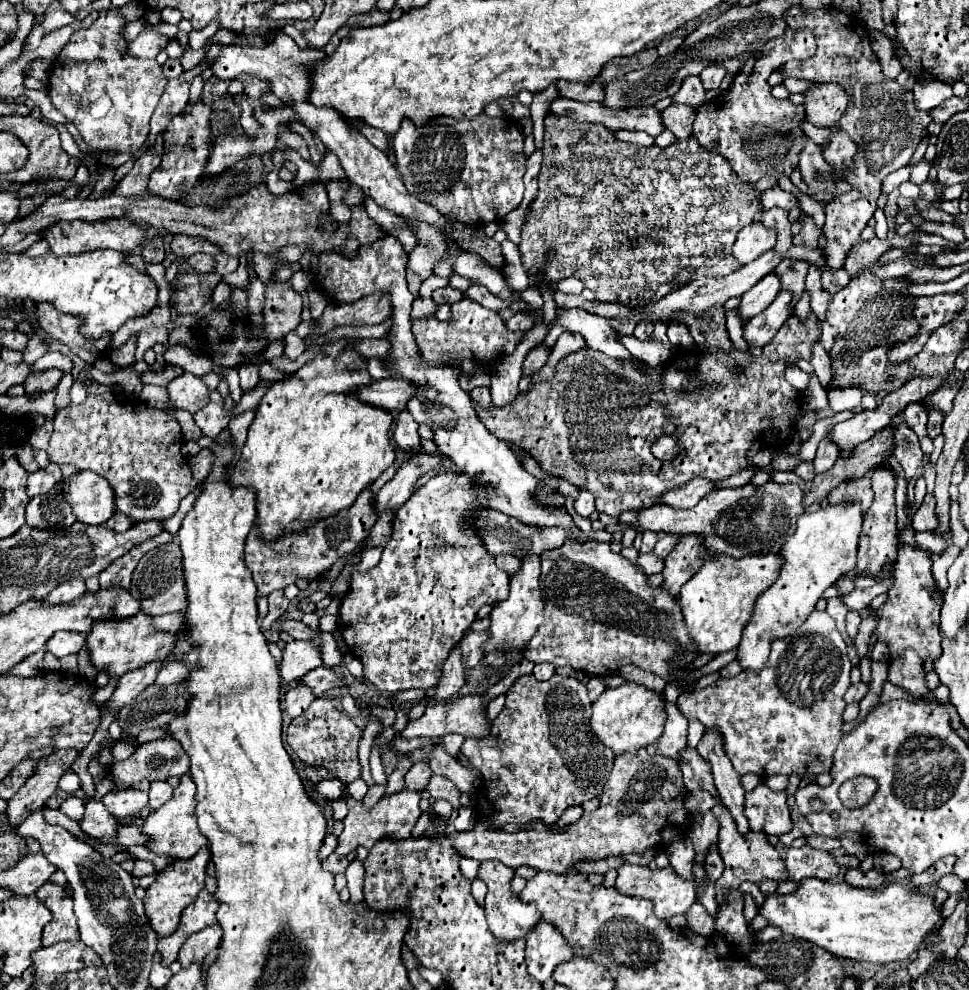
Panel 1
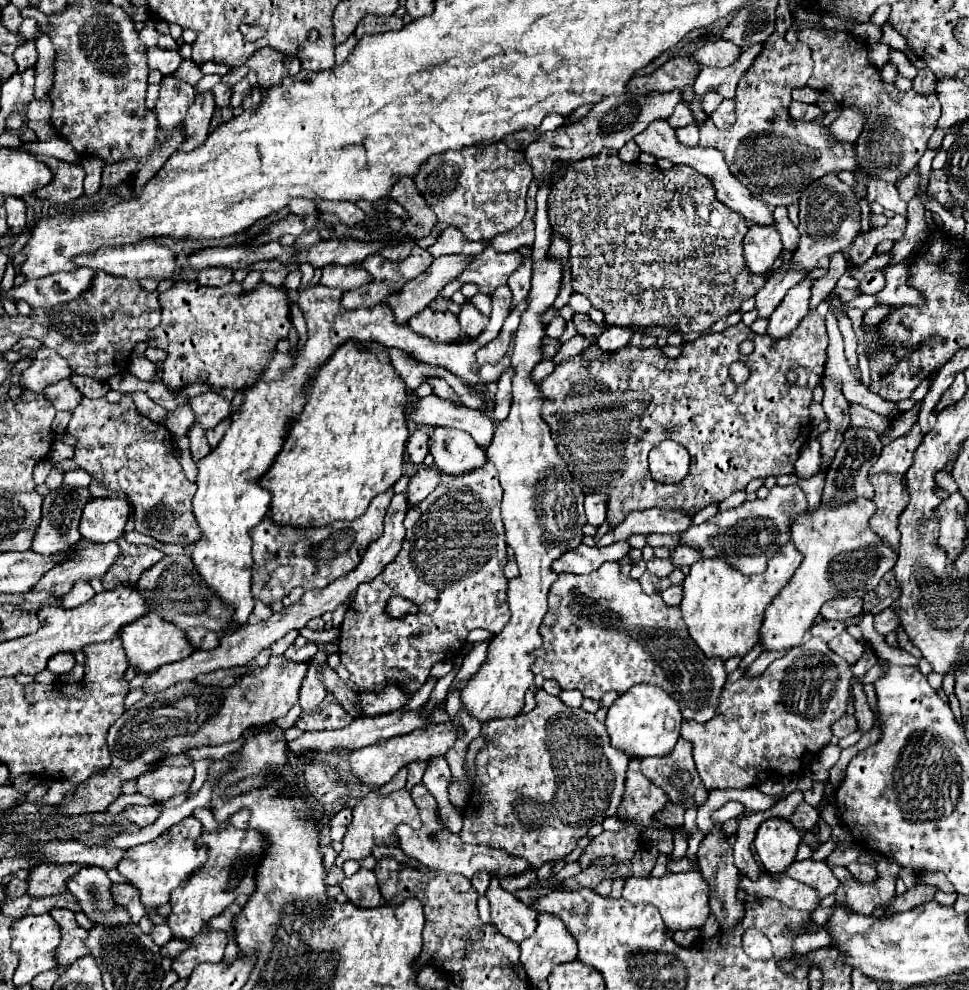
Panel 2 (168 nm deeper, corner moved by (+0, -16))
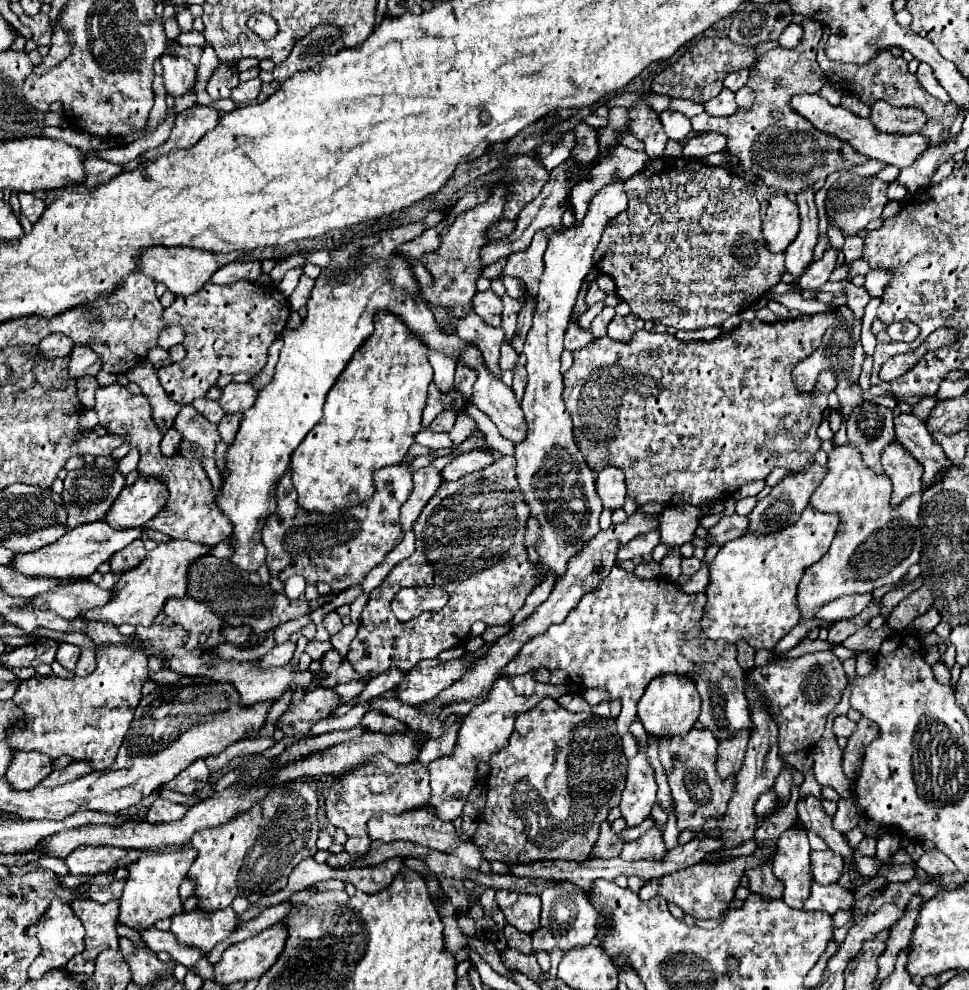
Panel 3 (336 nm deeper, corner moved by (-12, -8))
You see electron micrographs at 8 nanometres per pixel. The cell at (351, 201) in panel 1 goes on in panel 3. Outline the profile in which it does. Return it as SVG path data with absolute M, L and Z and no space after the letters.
M239 280L225 286L207 282L201 290L197 290L191 296L175 296L173 304L163 312L163 322L165 326L179 324L185 330L183 348L187 356L181 362L157 370L161 386L175 402L191 404L195 398L205 396L209 386L213 386L221 374L247 372L249 376L255 376L261 370L261 366L267 362L267 348L285 330L289 312L291 308L287 304L287 298L281 294L281 290L271 290L271 286L257 286L255 282L249 280Z

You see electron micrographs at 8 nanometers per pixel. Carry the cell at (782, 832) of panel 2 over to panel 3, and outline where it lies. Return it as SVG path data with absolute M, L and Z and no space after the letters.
M799 826L787 828L775 848L773 856L773 872L785 884L783 900L791 908L801 908L805 896L809 896L809 840L807 832Z

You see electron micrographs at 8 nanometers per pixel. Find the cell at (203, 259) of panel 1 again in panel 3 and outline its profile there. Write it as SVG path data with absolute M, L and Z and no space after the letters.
M253 260L253 262L231 262L221 266L213 276L211 282L213 284L231 284L237 280L257 280L261 276L261 262Z

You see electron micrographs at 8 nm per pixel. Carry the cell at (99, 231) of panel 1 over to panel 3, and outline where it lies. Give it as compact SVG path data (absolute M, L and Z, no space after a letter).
M153 246L153 248L145 248L137 256L137 272L153 278L155 282L163 282L173 294L197 292L197 288L201 288L201 284L205 284L217 268L219 264L215 262L215 256L211 252L205 252L201 248L191 248L191 246L175 246L175 248Z

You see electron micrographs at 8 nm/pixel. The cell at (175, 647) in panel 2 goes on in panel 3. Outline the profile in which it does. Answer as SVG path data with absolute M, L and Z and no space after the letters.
M169 598L163 606L163 616L167 620L173 620L173 624L179 624L185 628L187 632L187 640L185 640L185 648L193 650L199 646L199 636L205 634L207 640L211 640L211 648L219 646L223 642L219 630L223 628L223 620L219 620L217 614L209 612L209 608L205 608L203 604L199 604L193 598Z

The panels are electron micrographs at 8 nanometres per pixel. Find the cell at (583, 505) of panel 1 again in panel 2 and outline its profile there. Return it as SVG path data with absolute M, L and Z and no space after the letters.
M585 494L585 514L587 522L601 526L607 518L607 496L605 494Z

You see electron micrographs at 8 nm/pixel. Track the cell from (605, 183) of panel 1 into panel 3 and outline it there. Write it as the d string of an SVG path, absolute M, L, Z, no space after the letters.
M673 156L649 160L645 170L633 174L623 184L629 206L605 226L595 264L607 266L607 272L601 274L615 280L615 294L631 306L633 316L677 330L721 326L729 316L743 312L771 286L781 282L785 254L771 254L765 248L753 184L733 180L721 166L707 166L699 160Z

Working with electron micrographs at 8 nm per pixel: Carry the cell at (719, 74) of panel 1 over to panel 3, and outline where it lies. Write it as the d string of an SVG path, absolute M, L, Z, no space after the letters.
M723 88L715 98L705 102L703 106L705 106L705 112L711 116L731 116L737 110L735 92L731 92L729 88Z

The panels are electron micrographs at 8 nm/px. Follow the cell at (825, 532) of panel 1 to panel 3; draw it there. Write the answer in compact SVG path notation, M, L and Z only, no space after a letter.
M849 444L835 448L829 454L827 468L829 472L823 478L823 484L811 494L809 506L825 514L837 514L841 530L837 530L827 554L809 566L799 582L797 608L801 612L801 622L815 618L827 602L843 594L867 594L885 584L895 584L921 554L921 494L909 496L909 500L903 500L897 508L891 508L889 478L865 468L861 454Z

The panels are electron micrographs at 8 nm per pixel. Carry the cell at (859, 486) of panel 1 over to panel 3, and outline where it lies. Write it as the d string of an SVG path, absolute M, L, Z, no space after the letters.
M867 402L865 406L857 408L857 412L853 412L853 416L847 420L847 438L849 444L861 452L863 464L881 474L881 452L885 446L895 442L891 408L875 402Z

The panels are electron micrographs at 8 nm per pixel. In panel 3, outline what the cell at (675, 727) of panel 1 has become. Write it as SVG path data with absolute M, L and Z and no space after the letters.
M691 730L685 738L667 738L659 740L659 760L665 768L669 788L675 800L677 824L679 830L703 828L703 822L709 816L723 816L727 802L733 794L733 780L719 780L713 760L717 756L717 740L709 730Z

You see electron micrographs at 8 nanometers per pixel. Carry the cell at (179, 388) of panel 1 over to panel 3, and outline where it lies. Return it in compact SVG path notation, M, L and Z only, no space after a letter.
M249 382L245 384L227 384L221 388L221 398L217 400L225 414L235 414L235 412L245 412L247 408L253 406L253 400L257 398L257 390L251 388Z

